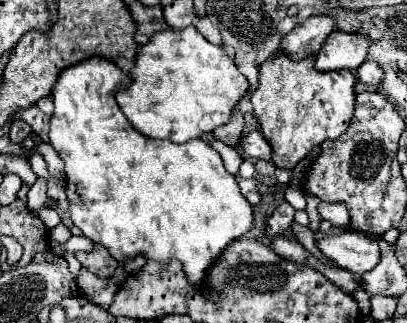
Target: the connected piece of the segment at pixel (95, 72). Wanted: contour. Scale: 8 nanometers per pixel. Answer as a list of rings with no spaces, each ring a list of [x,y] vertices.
[[[92,56],[68,66],[58,76],[52,90],[54,112],[50,118],[50,144],[64,160],[70,218],[86,238],[104,244],[118,262],[126,262],[138,254],[160,264],[176,258],[184,264],[188,280],[200,286],[204,268],[208,268],[230,242],[252,228],[252,206],[244,200],[236,178],[226,172],[220,154],[208,142],[192,138],[184,144],[174,144],[170,140],[146,138],[124,118],[116,104],[116,94],[130,82],[130,74],[102,56]]]

